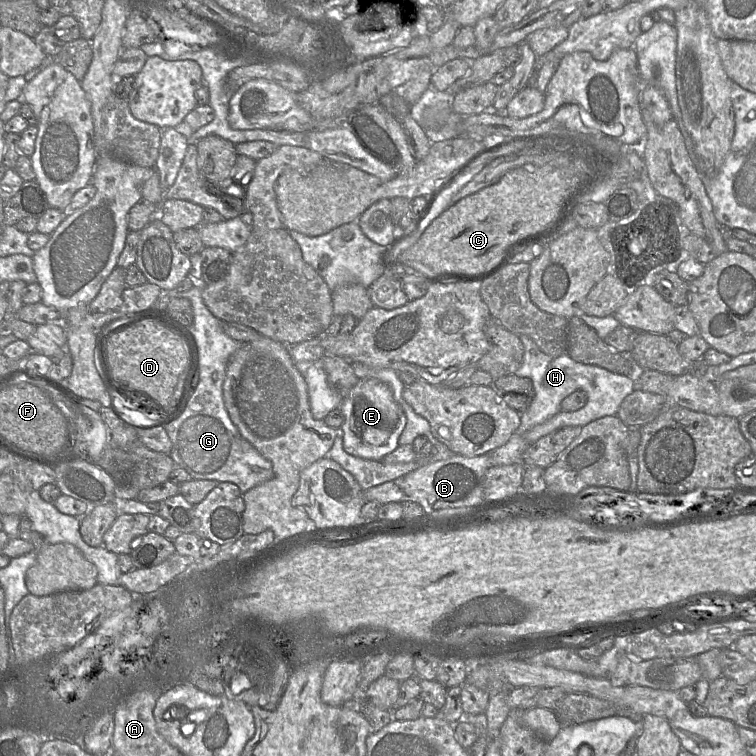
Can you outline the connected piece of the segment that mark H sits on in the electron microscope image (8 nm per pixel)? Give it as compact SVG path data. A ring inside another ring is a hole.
M518 335L524 346L524 355L521 366L515 374L519 377L529 378L532 381L534 396L529 407L520 413L520 425L510 439L501 447L488 454L491 457L492 466L511 465L522 462L522 454L528 447L523 434L534 426L541 424L556 415L561 427L583 427L591 421L605 416L617 414L622 401L636 389L636 375L625 376L616 374L606 369L582 364L573 360L567 353L551 357L543 353L535 342L526 335ZM576 390L582 390L587 394L587 403L584 407L573 412L561 411L561 402Z

